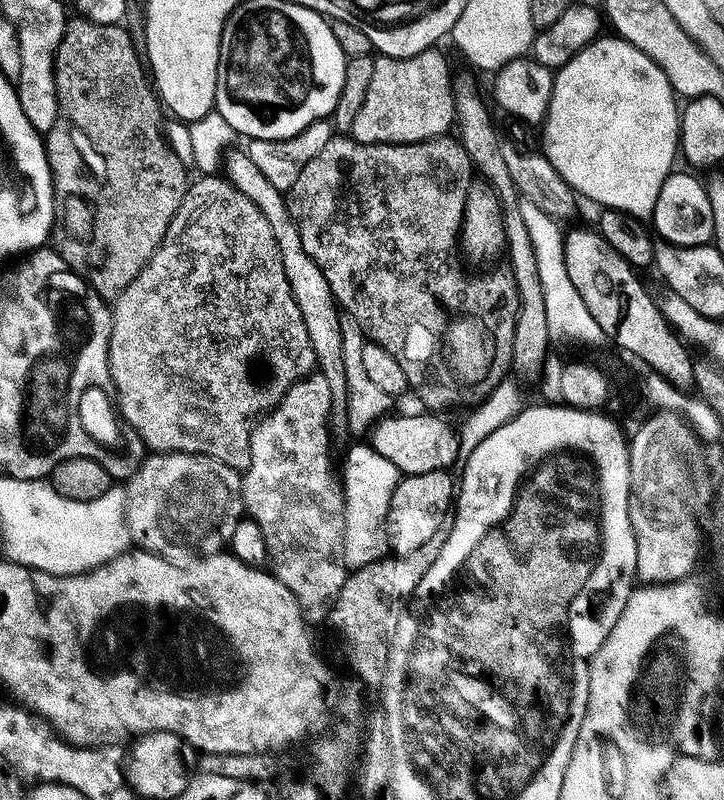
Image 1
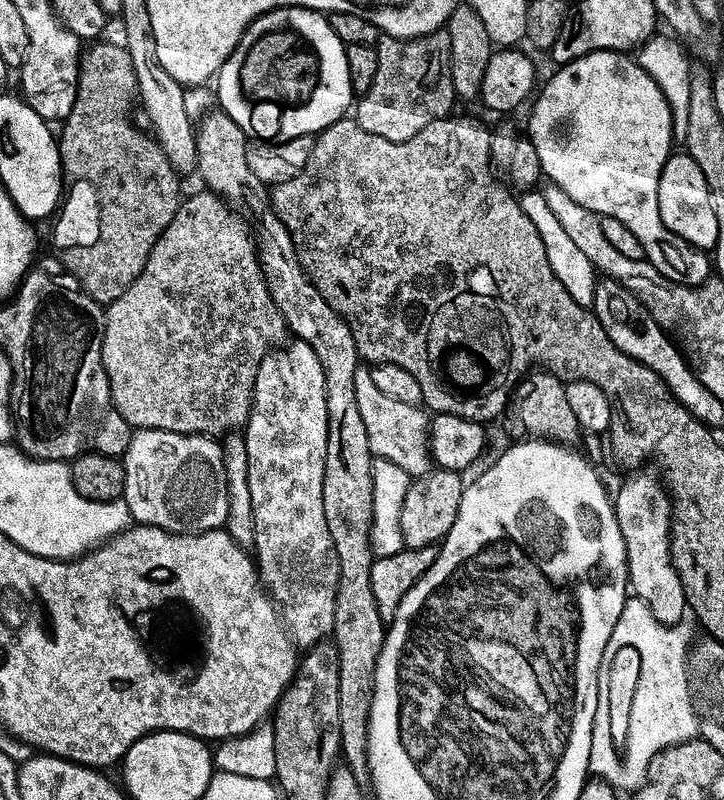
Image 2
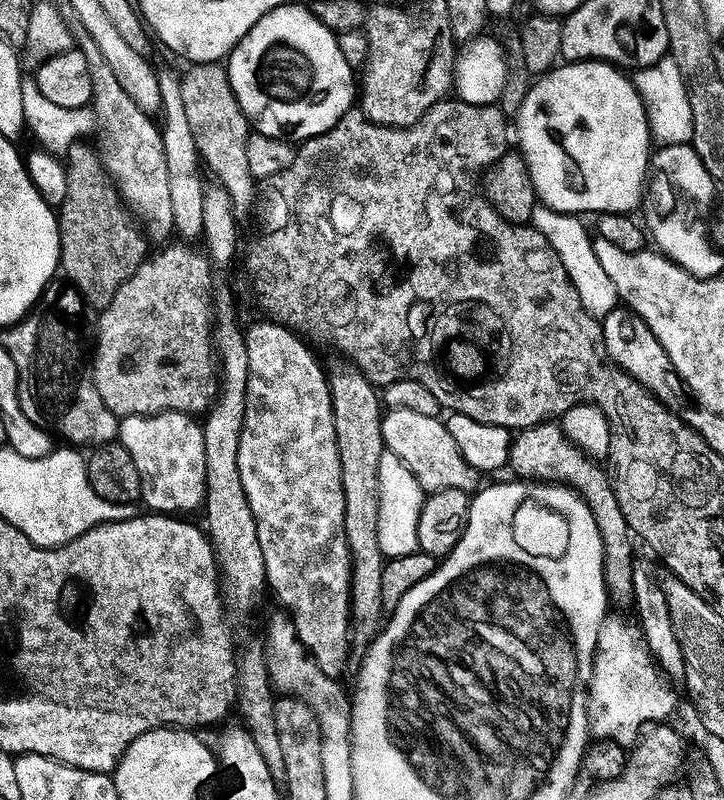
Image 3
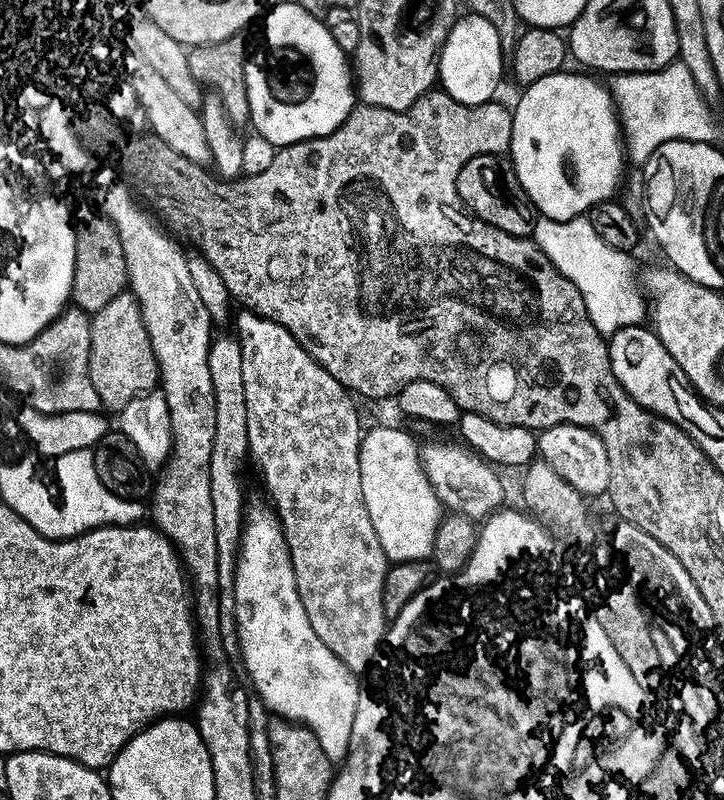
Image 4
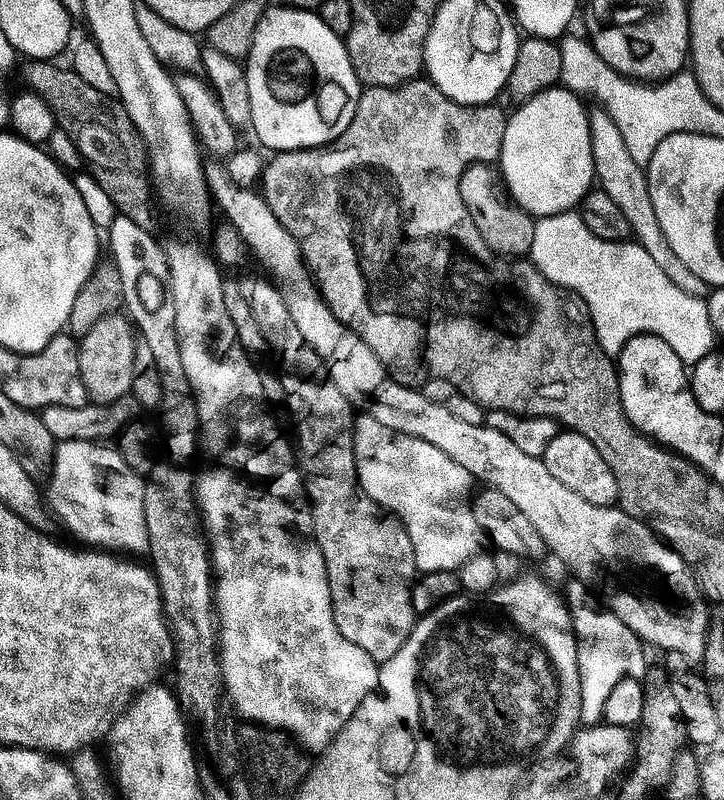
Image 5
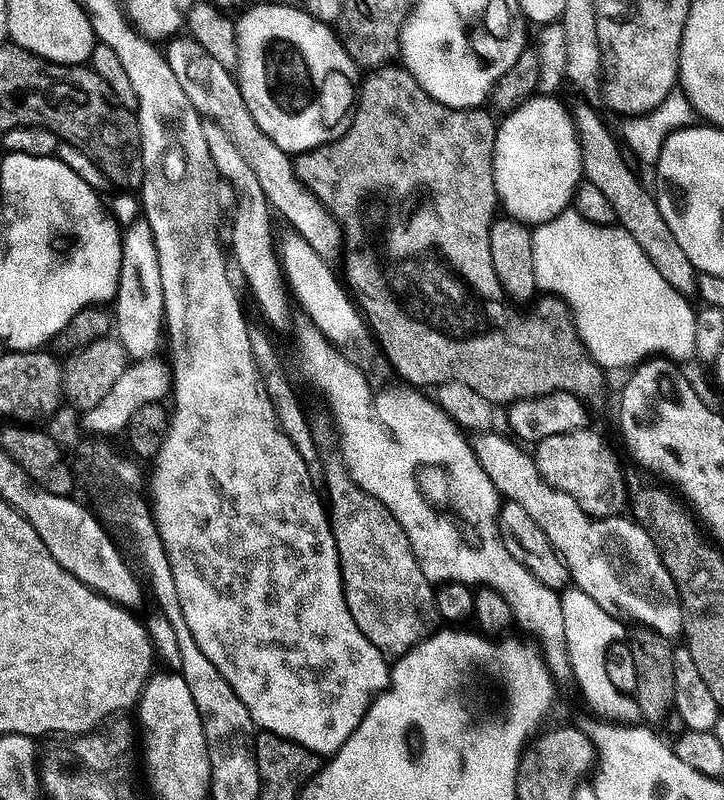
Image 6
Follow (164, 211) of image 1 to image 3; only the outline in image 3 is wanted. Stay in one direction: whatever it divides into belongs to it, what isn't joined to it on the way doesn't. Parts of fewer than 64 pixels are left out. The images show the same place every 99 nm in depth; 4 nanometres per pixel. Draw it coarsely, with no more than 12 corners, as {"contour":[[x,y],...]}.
{"contour":[[99,151],[66,157],[60,267],[103,310],[150,240]]}

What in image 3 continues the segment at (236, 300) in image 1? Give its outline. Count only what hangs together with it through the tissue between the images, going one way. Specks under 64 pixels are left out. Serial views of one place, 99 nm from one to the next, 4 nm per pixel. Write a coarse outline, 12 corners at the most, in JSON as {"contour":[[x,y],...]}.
{"contour":[[172,242],[99,313],[118,417],[220,395],[214,265]]}

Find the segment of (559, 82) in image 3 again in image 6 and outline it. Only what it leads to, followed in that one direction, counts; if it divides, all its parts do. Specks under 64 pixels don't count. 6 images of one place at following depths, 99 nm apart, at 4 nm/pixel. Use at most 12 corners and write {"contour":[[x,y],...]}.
{"contour":[[573,113],[503,117],[492,159],[511,219],[548,224],[584,175]]}

